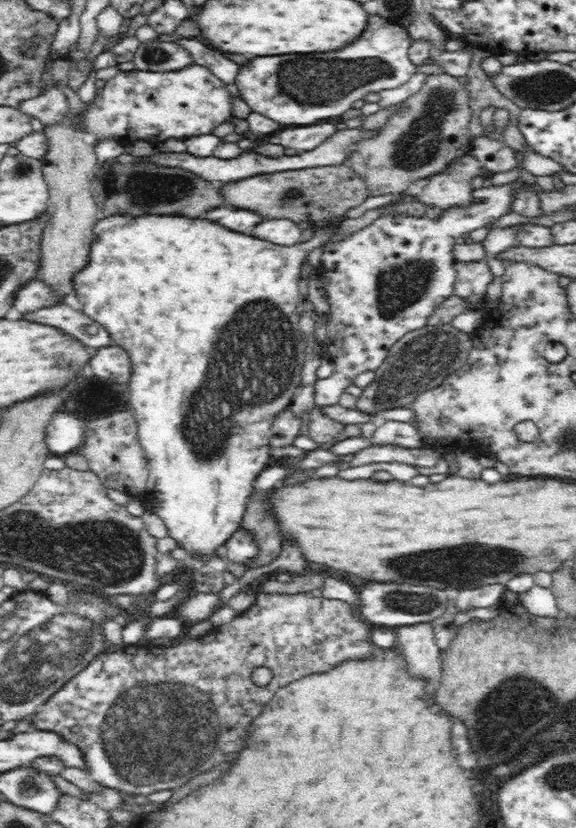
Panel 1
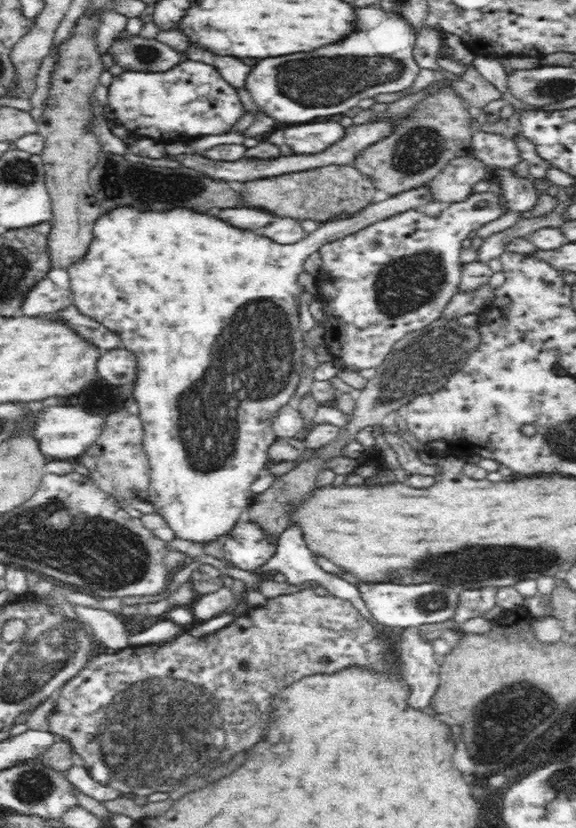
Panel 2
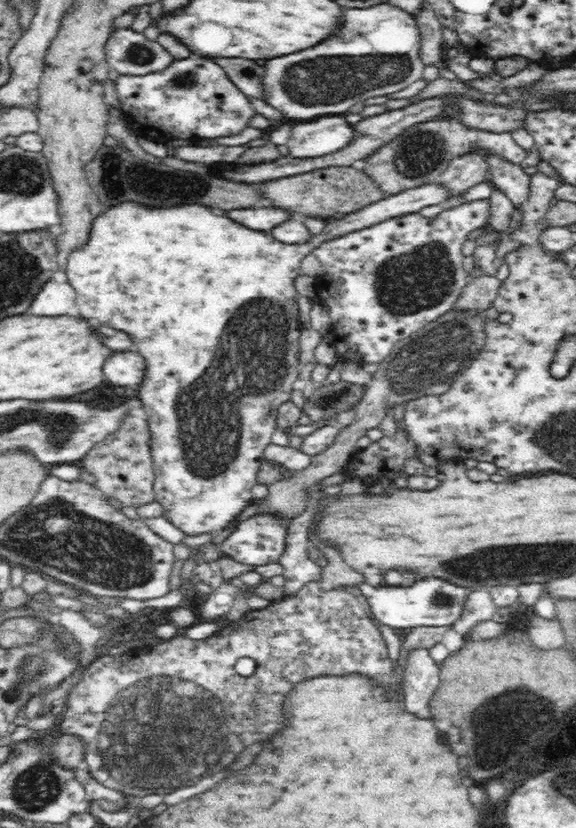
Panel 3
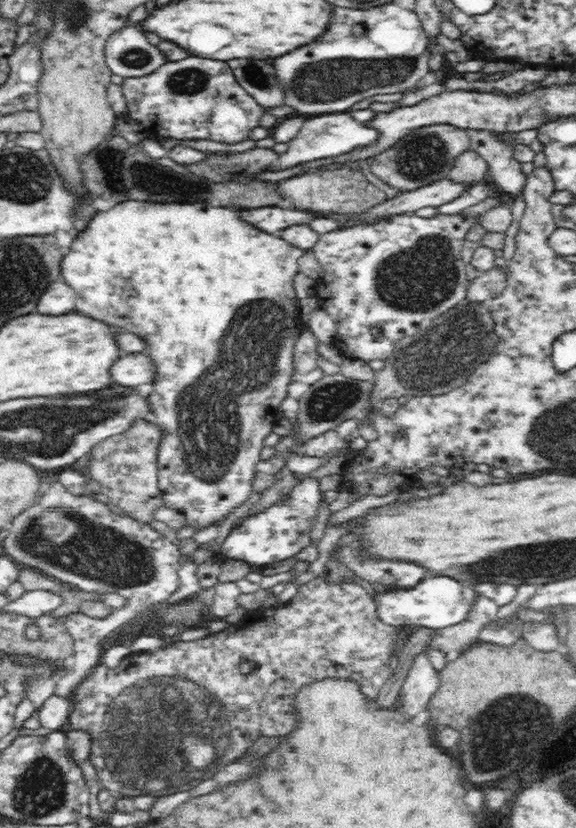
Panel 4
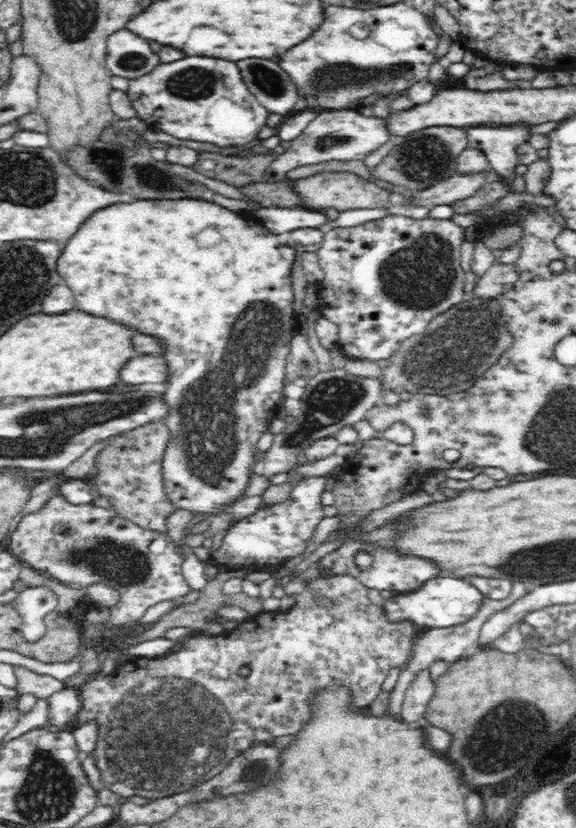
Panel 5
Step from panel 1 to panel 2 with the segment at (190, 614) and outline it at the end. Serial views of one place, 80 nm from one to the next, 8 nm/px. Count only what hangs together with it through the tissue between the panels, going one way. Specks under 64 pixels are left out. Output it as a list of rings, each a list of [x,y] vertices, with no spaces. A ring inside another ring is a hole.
[[[222,586],[216,592],[202,594],[192,601],[193,618],[207,621],[231,611],[235,605],[236,599],[232,590]]]

